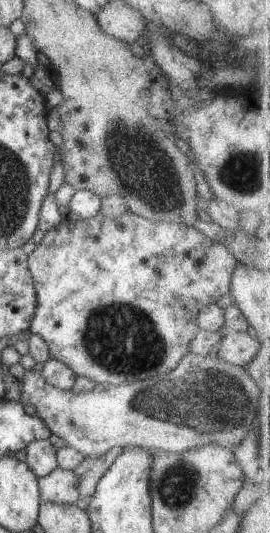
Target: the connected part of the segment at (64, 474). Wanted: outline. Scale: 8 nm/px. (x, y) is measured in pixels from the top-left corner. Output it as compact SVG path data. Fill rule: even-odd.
M56 467L49 475L38 480L40 500L74 505L80 497L78 483L77 476L71 470Z

